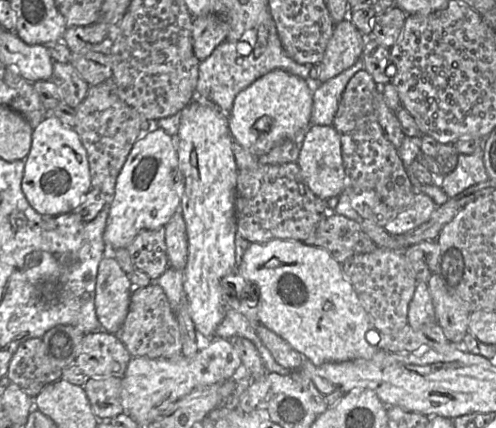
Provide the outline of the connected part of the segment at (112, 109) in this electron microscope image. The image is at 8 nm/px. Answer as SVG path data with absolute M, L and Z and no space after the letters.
M112 76L106 81L89 86L85 99L76 108L77 120L74 127L86 149L92 187L98 188L108 199L115 192L117 177L134 145L141 129L150 131L158 128L157 120L145 121L118 94Z

